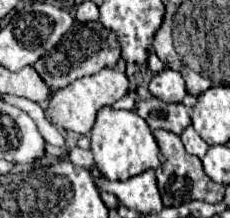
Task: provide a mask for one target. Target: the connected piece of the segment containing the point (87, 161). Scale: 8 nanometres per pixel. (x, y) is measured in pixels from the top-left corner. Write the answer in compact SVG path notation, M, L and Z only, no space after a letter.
M72 147L72 149L68 149L68 159L74 163L74 165L78 165L78 167L94 167L94 157L92 157L92 153L90 151L84 151L84 149L80 149L80 147Z

